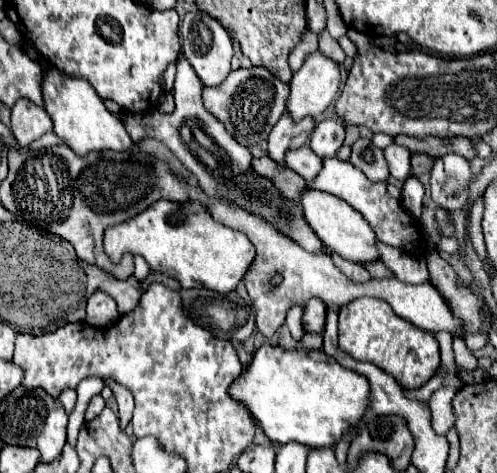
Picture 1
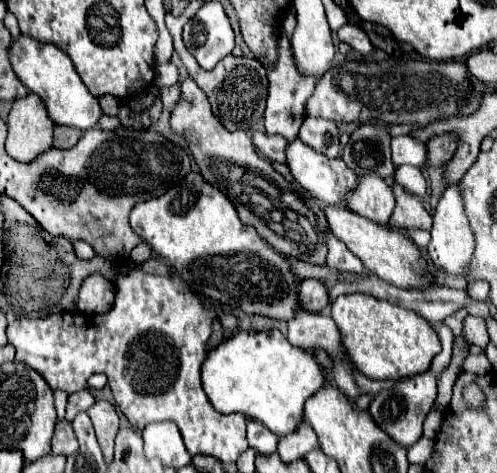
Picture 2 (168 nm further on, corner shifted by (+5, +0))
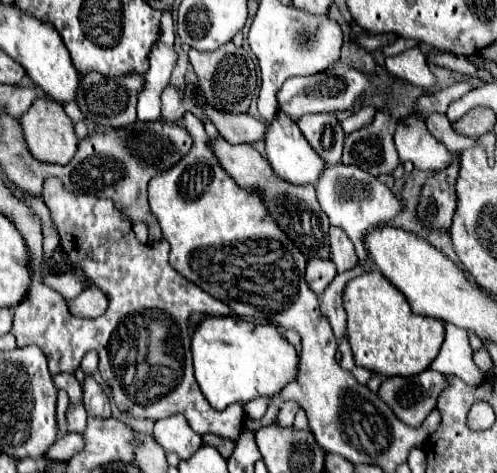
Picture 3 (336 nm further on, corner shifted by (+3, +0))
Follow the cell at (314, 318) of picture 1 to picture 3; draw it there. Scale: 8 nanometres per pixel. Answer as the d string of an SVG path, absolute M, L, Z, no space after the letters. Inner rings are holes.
M308 260L306 282L314 292L318 292L318 296L324 294L324 290L334 280L334 276L336 276L336 268L330 260Z

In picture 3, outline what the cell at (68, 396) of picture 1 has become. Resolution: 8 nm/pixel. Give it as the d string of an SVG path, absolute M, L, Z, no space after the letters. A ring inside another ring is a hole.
M58 392L58 402L56 402L56 420L58 420L58 426L64 430L64 416L66 416L66 410L68 410L68 394L66 392Z

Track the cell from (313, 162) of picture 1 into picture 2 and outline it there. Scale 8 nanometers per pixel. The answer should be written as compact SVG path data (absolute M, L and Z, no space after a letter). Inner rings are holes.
M250 130L252 144L258 148L270 162L286 162L284 152L286 152L286 138L282 136L270 136L266 132L256 132Z

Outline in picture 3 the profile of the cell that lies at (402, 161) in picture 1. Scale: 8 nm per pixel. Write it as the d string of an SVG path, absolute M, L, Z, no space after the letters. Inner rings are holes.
M422 118L402 120L394 134L394 142L400 162L410 160L420 170L442 170L452 162L448 148L426 130Z

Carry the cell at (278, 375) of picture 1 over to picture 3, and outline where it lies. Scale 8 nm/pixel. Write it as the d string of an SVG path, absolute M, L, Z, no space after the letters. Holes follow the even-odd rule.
M206 318L192 336L192 356L196 382L206 400L216 410L224 410L230 404L248 404L254 398L278 396L298 376L298 352L272 324L252 324L242 318Z

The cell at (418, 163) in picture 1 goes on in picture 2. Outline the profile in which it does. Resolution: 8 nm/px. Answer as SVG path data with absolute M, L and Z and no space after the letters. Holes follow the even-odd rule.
M446 132L440 136L434 136L428 140L428 166L440 168L444 162L448 162L458 146L458 136L454 132Z

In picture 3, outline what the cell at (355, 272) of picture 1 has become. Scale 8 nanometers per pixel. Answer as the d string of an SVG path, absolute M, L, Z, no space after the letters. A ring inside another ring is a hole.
M330 226L330 260L336 264L338 274L354 268L354 264L358 262L356 250L352 248L352 242L336 226Z

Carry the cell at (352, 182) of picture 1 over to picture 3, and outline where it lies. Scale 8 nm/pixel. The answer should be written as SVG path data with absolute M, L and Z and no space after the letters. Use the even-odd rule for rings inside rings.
M278 112L274 122L268 124L264 144L266 144L268 162L272 164L274 172L292 184L312 184L314 186L316 180L320 178L320 172L324 172L324 168L326 168L324 160L320 160L320 156L316 156L316 152L312 152L312 146L304 140L296 122L290 120L284 112Z

